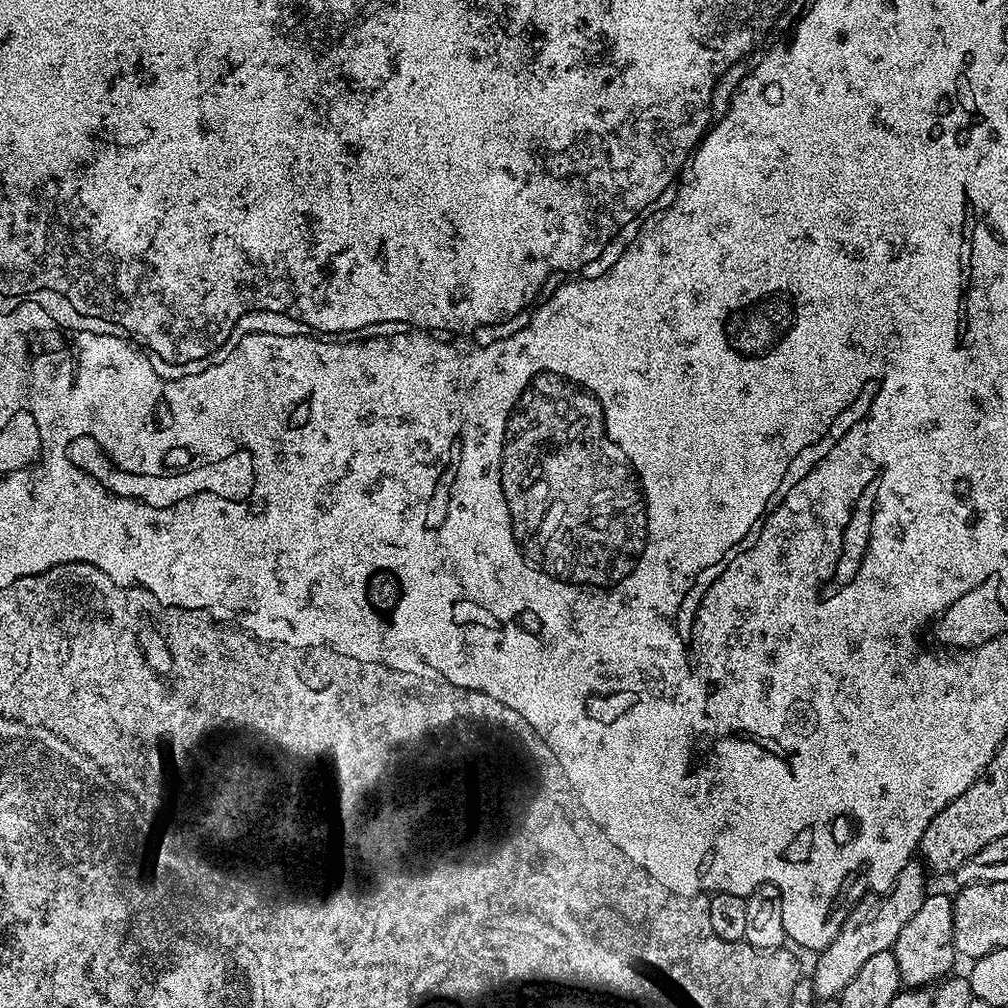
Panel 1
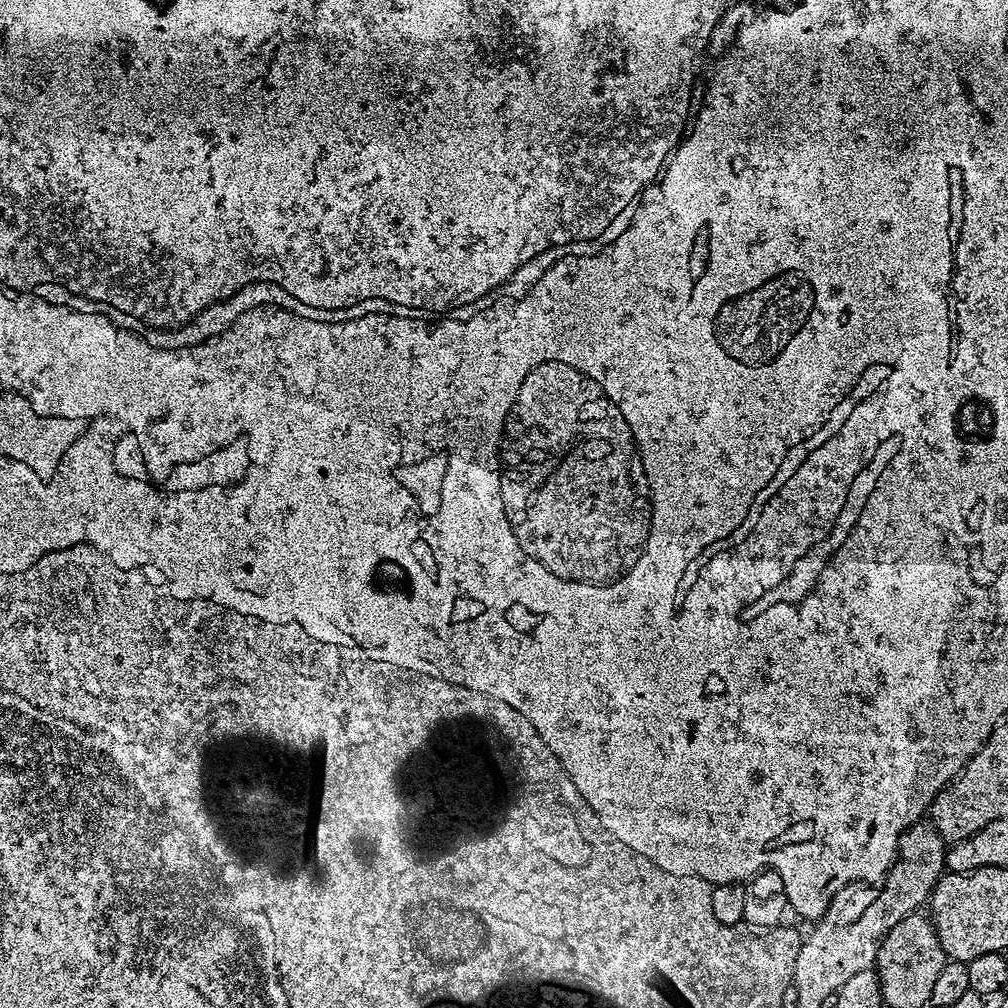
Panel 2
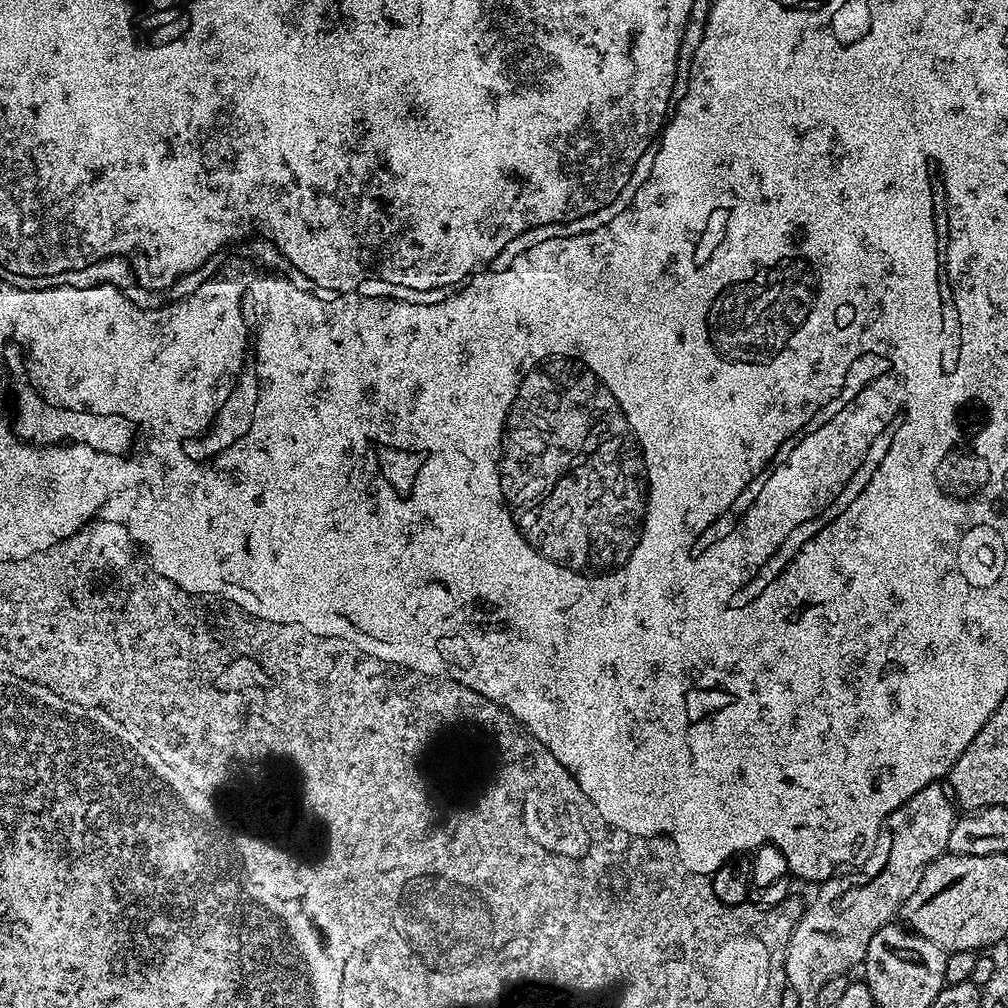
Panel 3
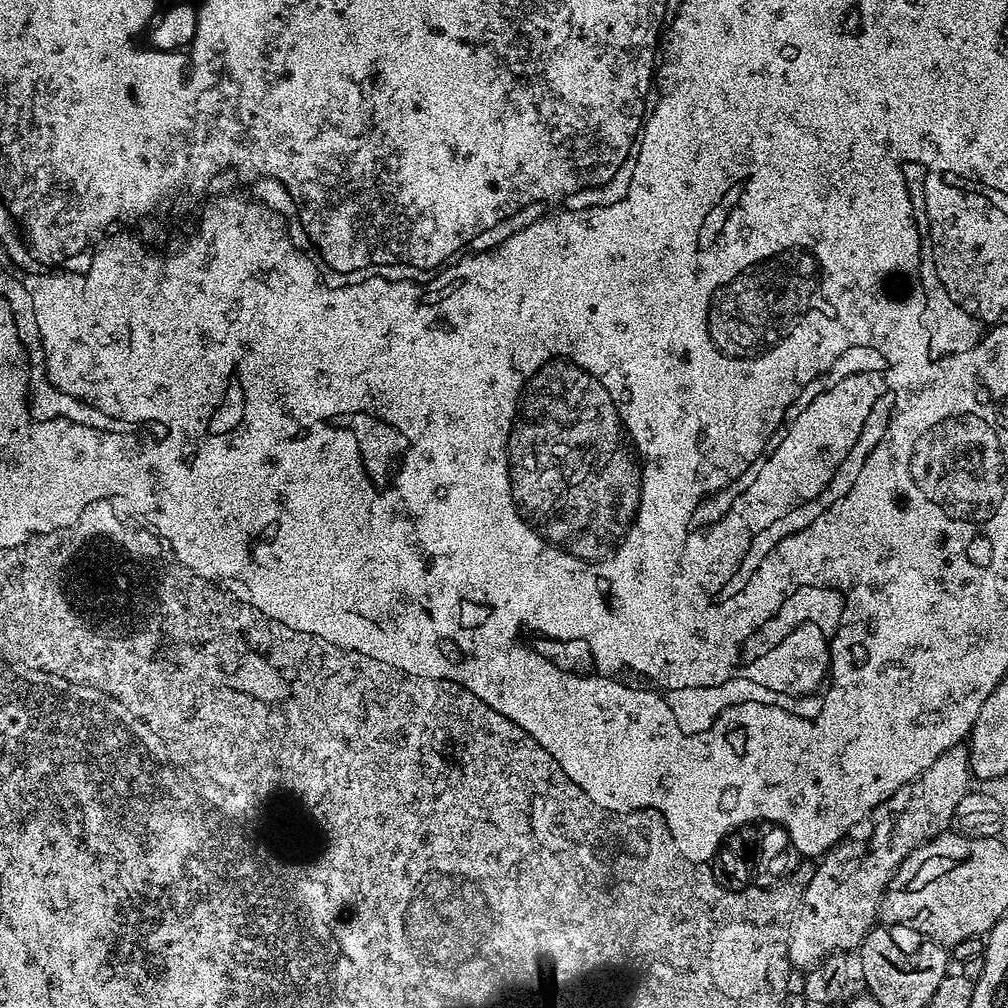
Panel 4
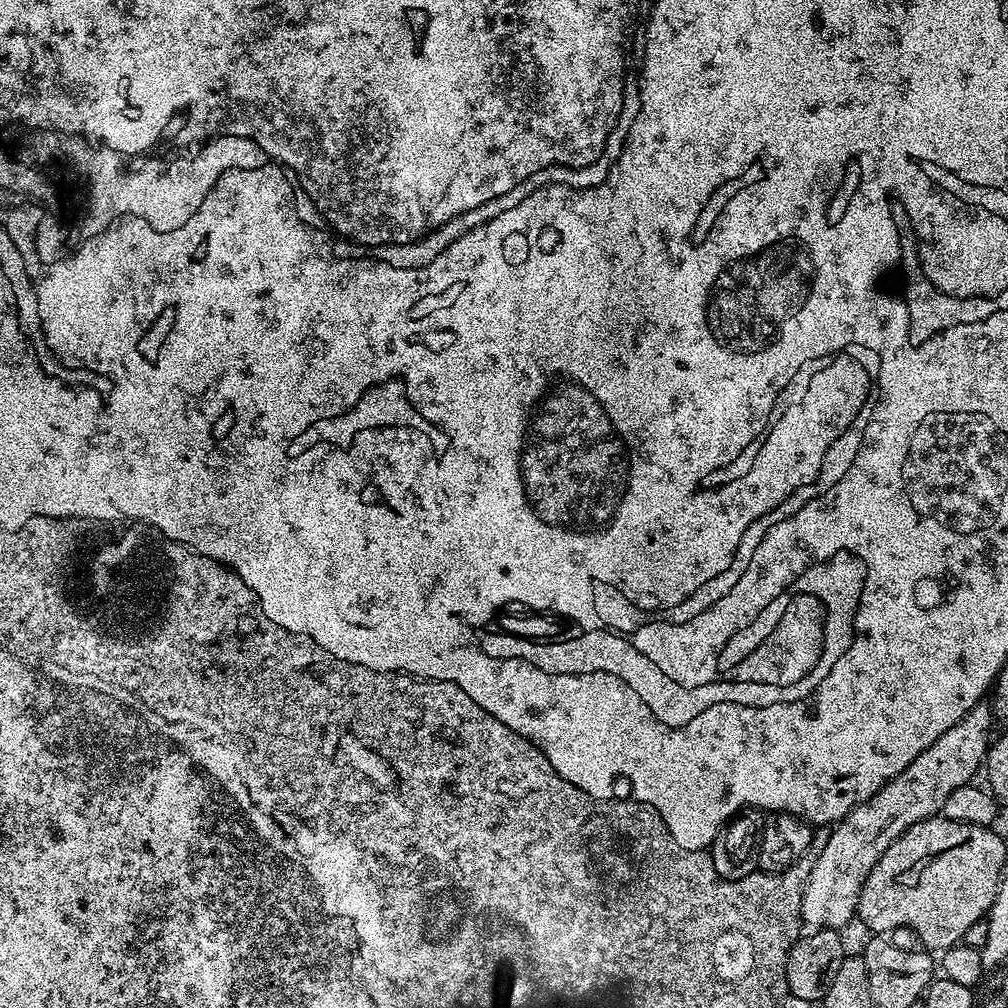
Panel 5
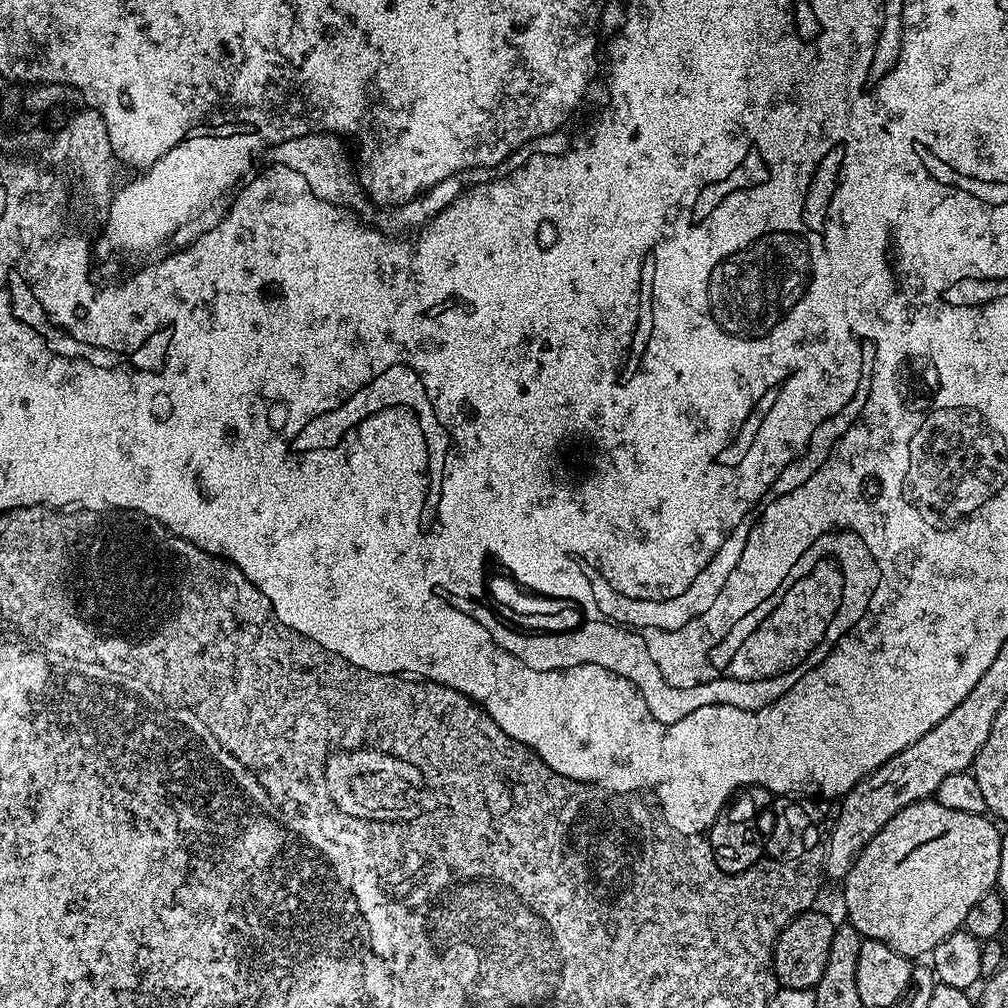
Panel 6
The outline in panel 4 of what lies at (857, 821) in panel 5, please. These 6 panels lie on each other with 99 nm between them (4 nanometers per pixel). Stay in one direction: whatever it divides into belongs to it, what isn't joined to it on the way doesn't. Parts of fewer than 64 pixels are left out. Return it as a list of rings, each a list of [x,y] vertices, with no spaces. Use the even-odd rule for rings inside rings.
[[[957,746],[943,752],[918,778],[904,784],[870,813],[870,852],[861,860],[844,861],[843,847],[827,853],[814,868],[794,914],[788,939],[788,962],[793,969],[815,969],[836,953],[859,949],[864,935],[872,931],[880,915],[880,900],[898,866],[916,848],[949,831],[958,802],[970,791],[974,777],[968,766],[968,749]]]

